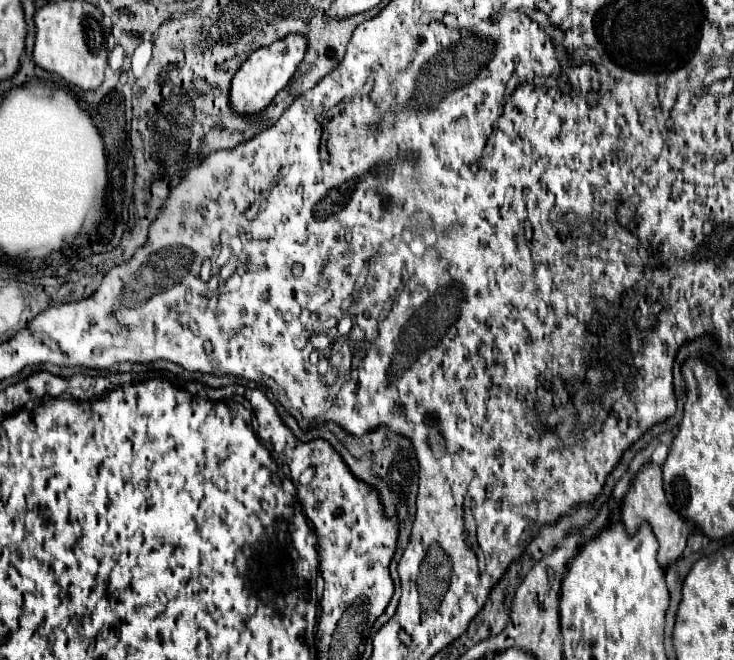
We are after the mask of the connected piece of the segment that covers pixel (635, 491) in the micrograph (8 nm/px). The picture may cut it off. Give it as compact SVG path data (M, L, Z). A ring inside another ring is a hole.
M647 463L639 469L637 477L633 479L625 499L623 499L623 509L621 509L621 521L627 529L627 533L635 533L643 521L647 521L653 527L653 533L659 541L659 565L661 567L669 567L671 563L675 563L689 539L689 525L683 517L679 517L675 513L675 509L669 507L669 501L665 497L665 489L663 489L663 475L661 475L661 465L655 463Z

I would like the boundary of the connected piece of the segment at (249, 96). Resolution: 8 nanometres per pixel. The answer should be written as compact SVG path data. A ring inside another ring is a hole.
M287 35L285 39L275 41L273 45L257 49L237 71L233 83L231 83L231 105L245 115L255 115L261 109L265 109L273 97L285 89L295 75L297 67L301 65L305 53L309 47L309 39L303 35Z

